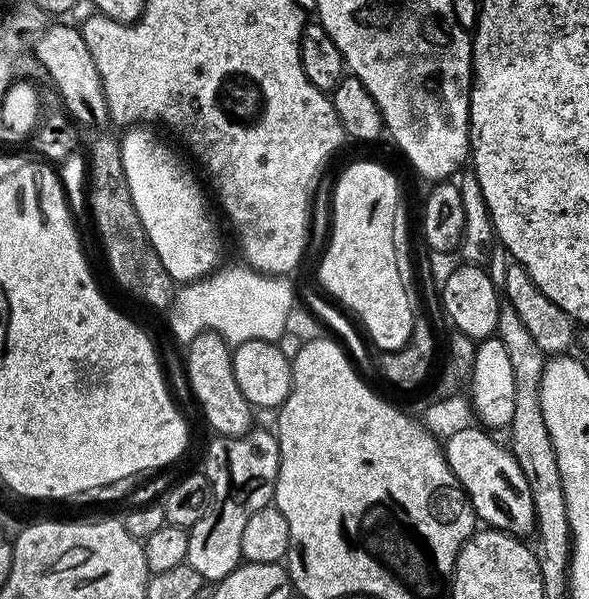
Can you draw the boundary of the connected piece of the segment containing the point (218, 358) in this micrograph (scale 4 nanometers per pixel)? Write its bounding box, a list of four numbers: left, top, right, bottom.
[187,333,254,438]

